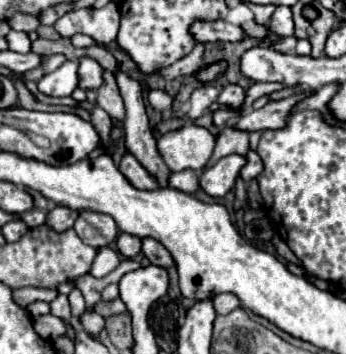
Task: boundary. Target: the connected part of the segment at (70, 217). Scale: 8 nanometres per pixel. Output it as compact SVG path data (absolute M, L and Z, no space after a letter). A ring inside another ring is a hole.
M51 206L49 214L47 214L47 226L51 226L57 232L63 232L63 230L73 228L77 216L79 216L79 212L73 212L65 206Z

